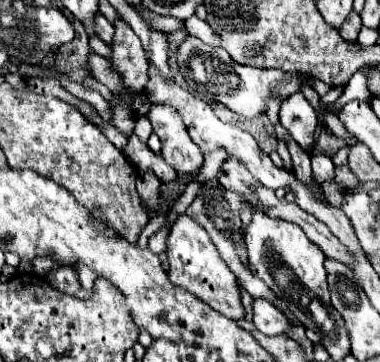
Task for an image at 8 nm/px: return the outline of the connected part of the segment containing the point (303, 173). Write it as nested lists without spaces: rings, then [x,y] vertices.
[[[275,125],[275,135],[287,139],[287,147],[289,147],[289,153],[291,153],[291,159],[293,159],[293,173],[295,173],[297,181],[301,181],[305,187],[309,187],[321,203],[327,203],[327,199],[321,191],[321,185],[313,179],[311,157],[293,139],[289,139],[289,133],[285,133],[285,129],[281,129],[281,125]]]

